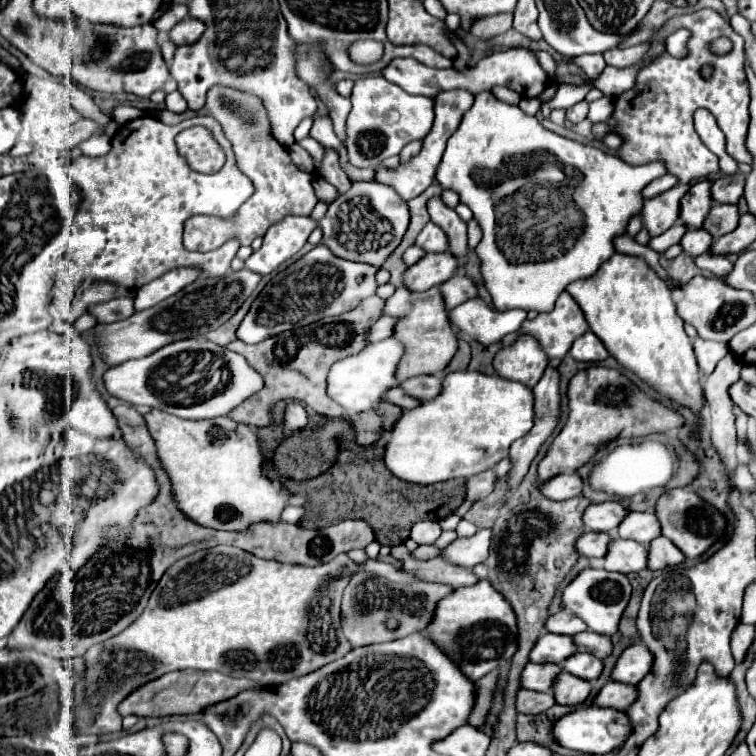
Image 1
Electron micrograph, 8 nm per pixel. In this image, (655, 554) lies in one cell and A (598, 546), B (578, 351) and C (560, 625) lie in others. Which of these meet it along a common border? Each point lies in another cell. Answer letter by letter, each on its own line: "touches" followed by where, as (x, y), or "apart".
A: apart
B: apart
C: apart

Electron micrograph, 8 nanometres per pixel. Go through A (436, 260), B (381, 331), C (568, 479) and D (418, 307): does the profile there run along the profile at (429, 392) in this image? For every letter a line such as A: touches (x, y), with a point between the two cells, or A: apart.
A: apart
B: apart
C: apart
D: touches (420, 375)

